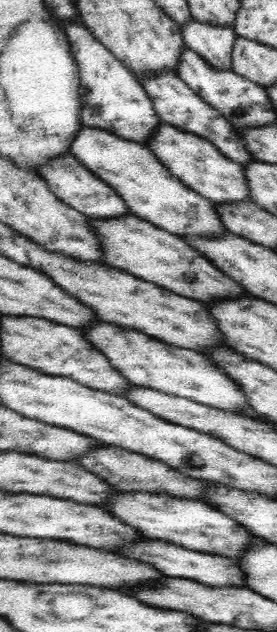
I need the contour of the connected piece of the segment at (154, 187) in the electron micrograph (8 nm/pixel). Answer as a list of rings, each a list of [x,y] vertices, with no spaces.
[[[82,127],[69,152],[124,199],[131,215],[185,241],[186,238],[220,240],[230,234],[222,225],[214,205],[182,184],[150,149],[104,129]]]

